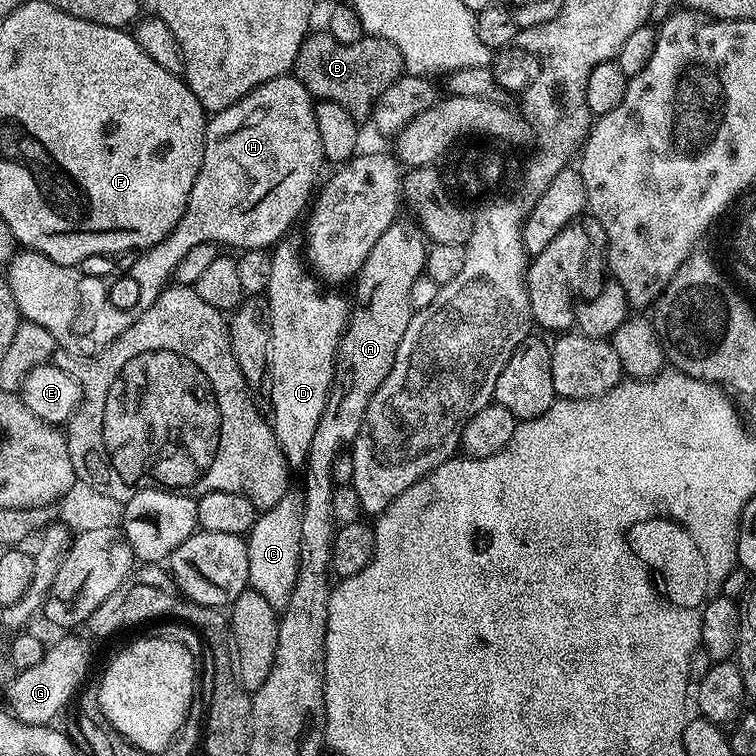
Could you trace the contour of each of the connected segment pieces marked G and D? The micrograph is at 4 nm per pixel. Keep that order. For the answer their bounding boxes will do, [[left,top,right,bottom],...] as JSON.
[[6,634,88,725],[266,238,350,470]]

